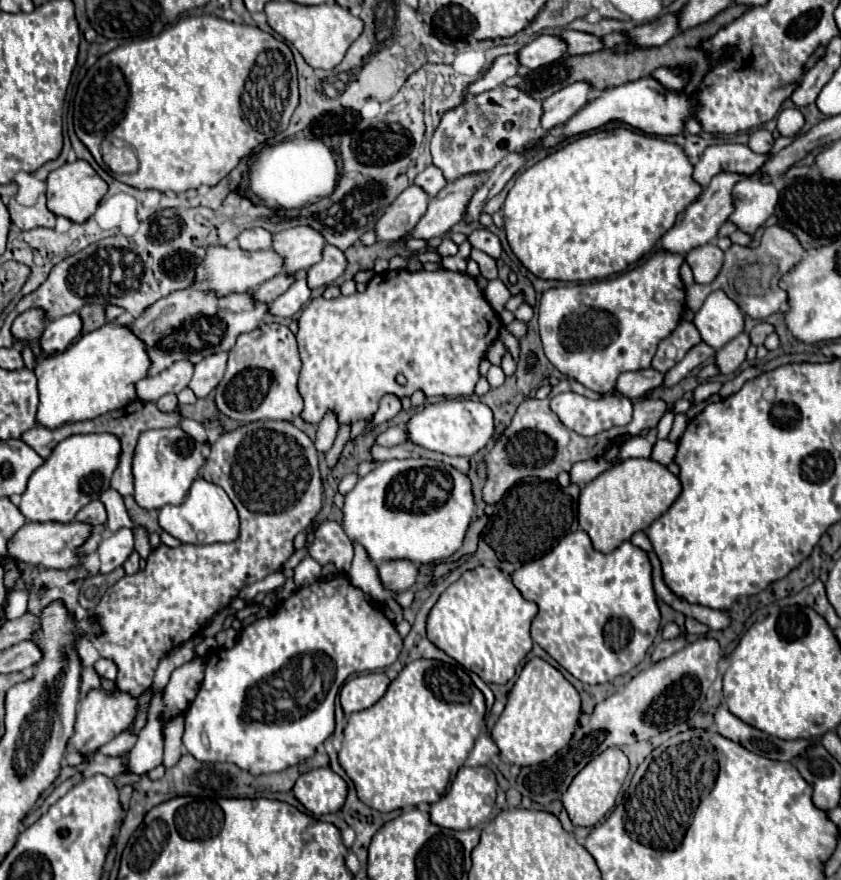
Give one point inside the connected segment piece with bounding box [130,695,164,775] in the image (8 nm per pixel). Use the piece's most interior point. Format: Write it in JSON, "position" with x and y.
{"position":[147,753]}

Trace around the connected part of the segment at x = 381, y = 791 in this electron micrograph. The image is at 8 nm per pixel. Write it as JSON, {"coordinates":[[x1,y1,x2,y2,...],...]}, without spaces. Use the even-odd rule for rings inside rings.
{"coordinates":[[418,659,408,663,398,677,390,681,382,699,378,699,372,707,350,715,338,761,352,779,360,801,376,811,390,813,402,809,404,805,436,803,446,793,450,775,464,765,468,753,472,751,484,715,484,695,460,665]]}

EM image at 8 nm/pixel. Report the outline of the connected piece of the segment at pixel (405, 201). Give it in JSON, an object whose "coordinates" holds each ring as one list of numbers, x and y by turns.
{"coordinates":[[410,185,404,189,384,211,384,215,378,219,374,231,378,241,394,241,412,231,412,227,420,221,428,205,428,195,416,187]]}

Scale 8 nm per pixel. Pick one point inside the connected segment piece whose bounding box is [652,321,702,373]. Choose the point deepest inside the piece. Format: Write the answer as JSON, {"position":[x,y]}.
{"position":[685,336]}

